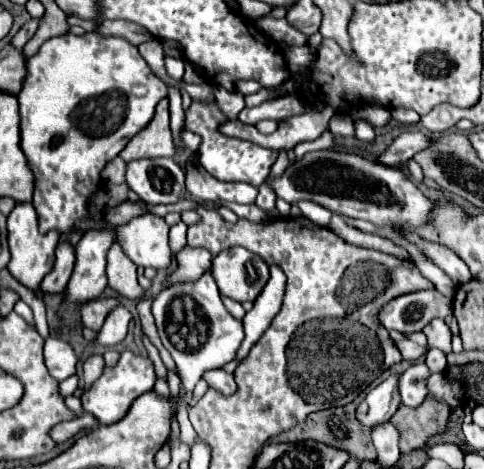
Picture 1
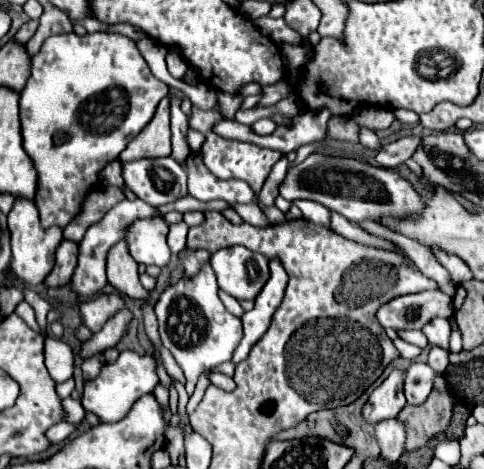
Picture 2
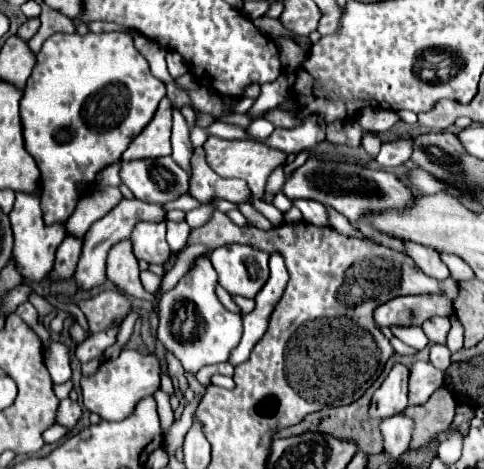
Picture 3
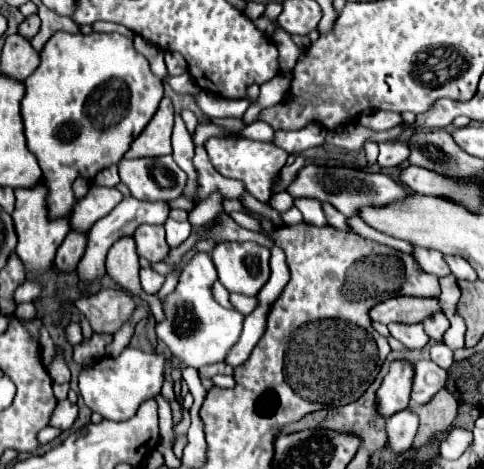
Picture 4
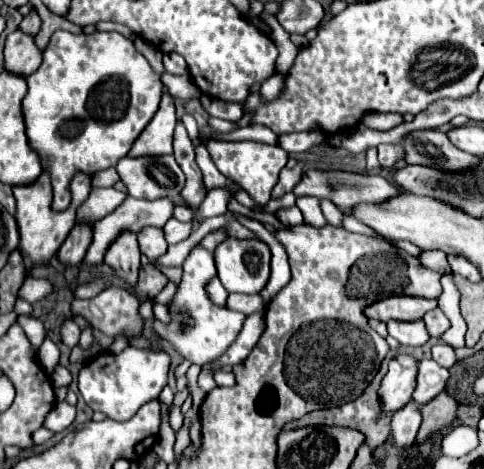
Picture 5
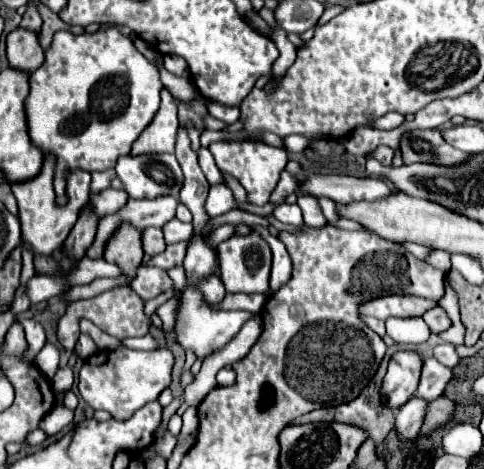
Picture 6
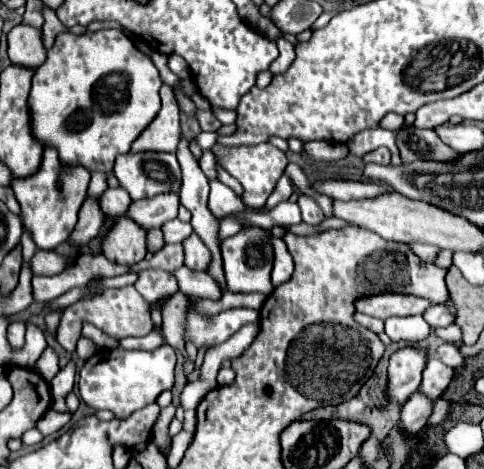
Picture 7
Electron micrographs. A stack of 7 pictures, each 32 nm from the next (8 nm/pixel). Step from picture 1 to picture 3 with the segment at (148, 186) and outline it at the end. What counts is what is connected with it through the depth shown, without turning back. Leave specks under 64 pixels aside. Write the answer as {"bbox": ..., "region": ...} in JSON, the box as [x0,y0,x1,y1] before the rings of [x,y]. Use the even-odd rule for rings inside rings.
{"bbox":[120,156,188,204],"region":[[[172,156],[120,162],[122,182],[138,200],[166,204],[188,192],[188,172]]]}

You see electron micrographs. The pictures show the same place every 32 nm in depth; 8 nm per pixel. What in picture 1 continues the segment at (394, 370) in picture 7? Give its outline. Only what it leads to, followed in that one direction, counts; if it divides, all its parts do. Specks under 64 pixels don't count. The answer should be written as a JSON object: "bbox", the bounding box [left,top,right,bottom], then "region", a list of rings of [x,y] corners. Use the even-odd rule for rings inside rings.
{"bbox":[356,374,400,428],"region":[[[392,374],[380,386],[370,390],[368,396],[356,408],[356,420],[360,420],[368,428],[388,422],[390,416],[400,406],[400,396],[398,396],[396,384],[398,384],[398,374]]]}

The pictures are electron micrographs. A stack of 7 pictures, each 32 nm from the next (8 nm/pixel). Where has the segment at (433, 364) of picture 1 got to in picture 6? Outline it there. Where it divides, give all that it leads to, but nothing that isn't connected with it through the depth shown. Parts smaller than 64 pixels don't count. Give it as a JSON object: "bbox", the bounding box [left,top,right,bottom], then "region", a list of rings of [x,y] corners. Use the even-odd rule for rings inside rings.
{"bbox":[434,344,460,368],"region":[[[440,344],[440,346],[436,346],[434,348],[434,358],[440,360],[440,364],[444,364],[448,368],[454,368],[458,364],[458,360],[460,360],[452,344]]]}

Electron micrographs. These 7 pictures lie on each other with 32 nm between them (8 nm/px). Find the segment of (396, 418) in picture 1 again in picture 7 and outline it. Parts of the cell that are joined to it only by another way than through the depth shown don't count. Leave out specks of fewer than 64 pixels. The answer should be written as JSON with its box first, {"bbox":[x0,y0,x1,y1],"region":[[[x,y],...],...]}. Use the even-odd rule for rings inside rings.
{"bbox":[426,398,452,430],"region":[[[438,398],[438,400],[434,400],[432,416],[428,418],[426,430],[428,430],[428,428],[432,428],[432,426],[438,426],[438,424],[442,424],[442,422],[448,418],[448,414],[450,414],[450,408],[452,408],[452,402],[448,402],[448,400],[444,400],[444,398]]]}

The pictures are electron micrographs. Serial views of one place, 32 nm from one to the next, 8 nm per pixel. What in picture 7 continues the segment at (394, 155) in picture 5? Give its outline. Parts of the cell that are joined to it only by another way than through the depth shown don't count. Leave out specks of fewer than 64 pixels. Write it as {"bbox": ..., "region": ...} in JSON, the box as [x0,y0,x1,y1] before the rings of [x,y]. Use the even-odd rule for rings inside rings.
{"bbox":[364,148,390,164],"region":[[[376,148],[368,154],[364,154],[364,162],[378,162],[378,164],[390,164],[390,150],[388,148]]]}

